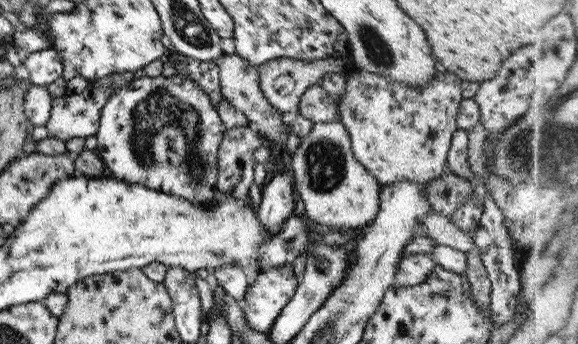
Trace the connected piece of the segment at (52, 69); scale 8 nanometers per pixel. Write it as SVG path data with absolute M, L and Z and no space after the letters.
M52 47L22 55L22 65L29 72L27 80L35 86L46 87L62 73L61 59Z

